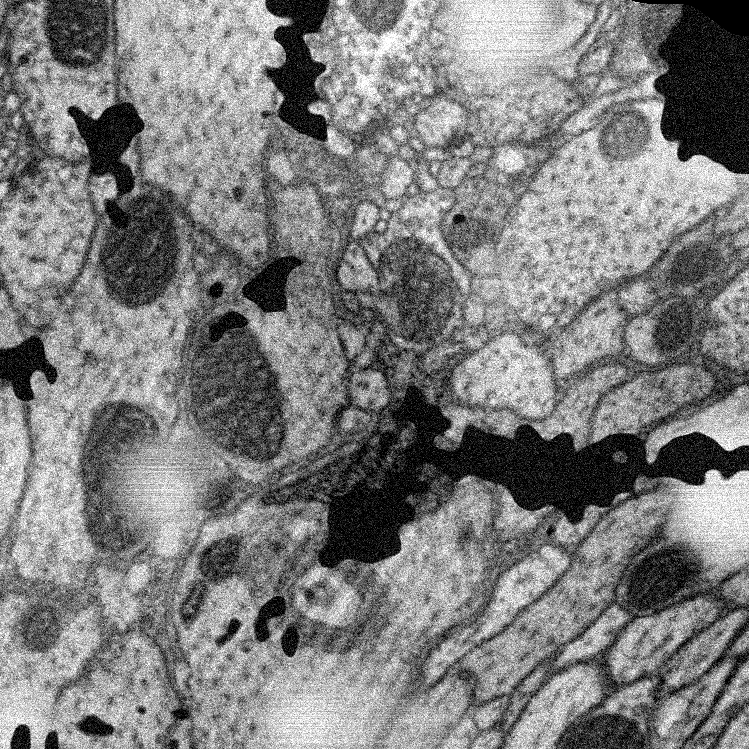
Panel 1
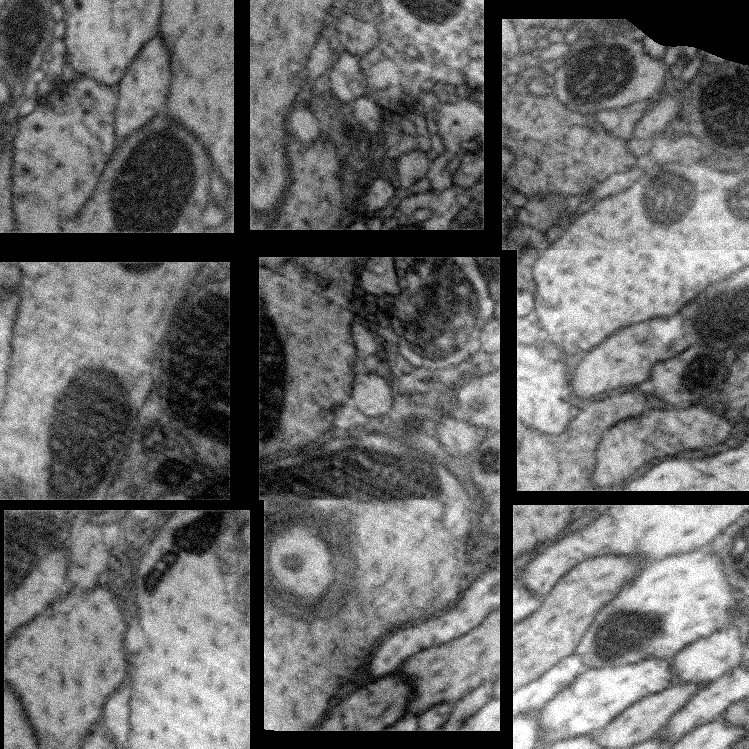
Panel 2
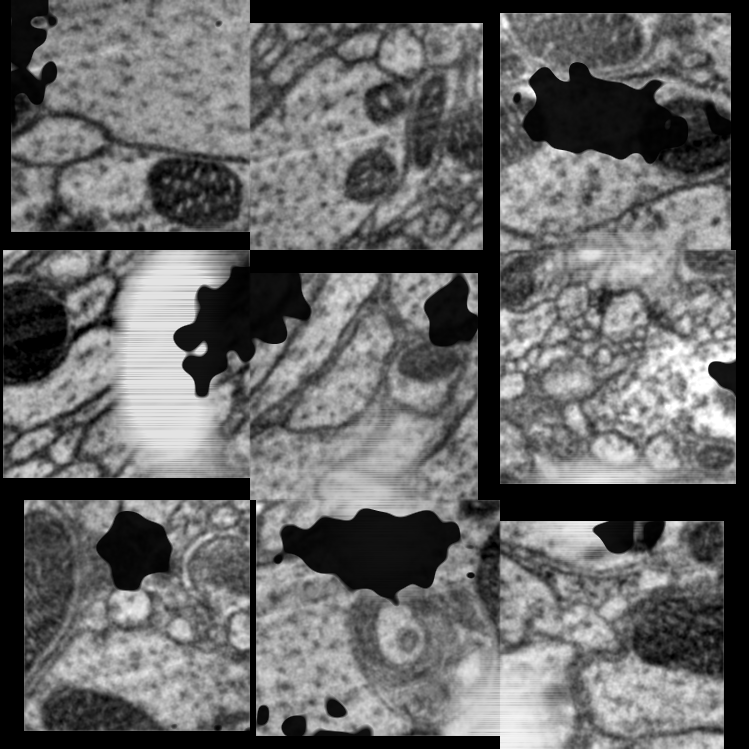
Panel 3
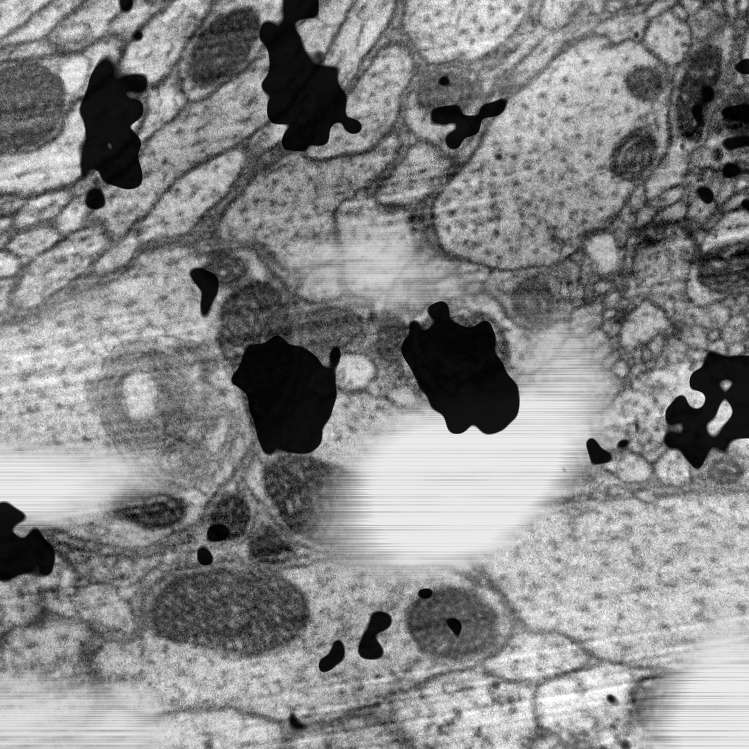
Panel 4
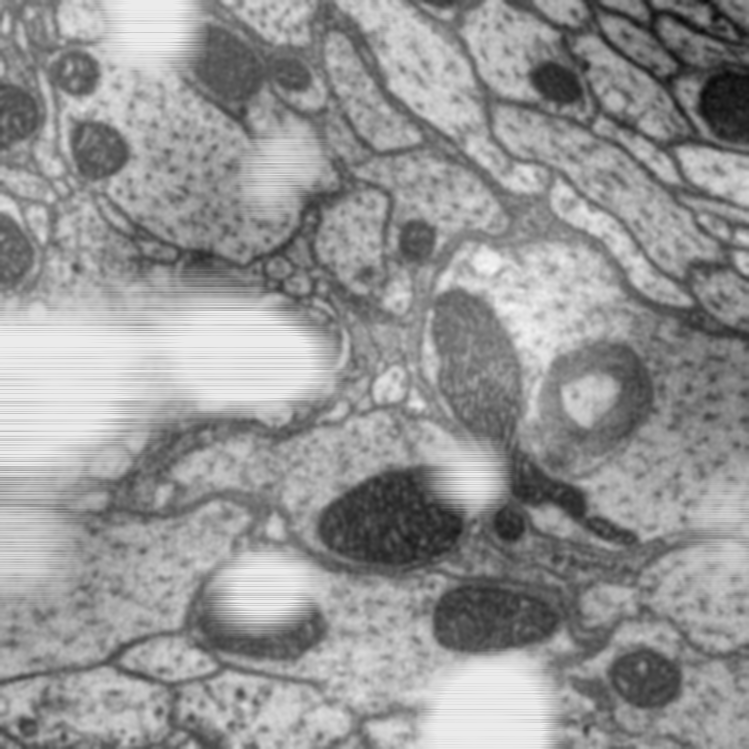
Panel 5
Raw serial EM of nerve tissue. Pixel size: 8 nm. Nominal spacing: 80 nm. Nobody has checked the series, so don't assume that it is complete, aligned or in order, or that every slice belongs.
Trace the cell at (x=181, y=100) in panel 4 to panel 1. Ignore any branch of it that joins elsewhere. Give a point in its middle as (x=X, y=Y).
(x=591, y=643)

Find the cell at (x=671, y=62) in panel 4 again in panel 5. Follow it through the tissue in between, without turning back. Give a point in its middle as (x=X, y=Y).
(x=78, y=17)

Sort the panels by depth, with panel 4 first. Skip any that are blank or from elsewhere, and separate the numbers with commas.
4, 3, 1, 2, 5

